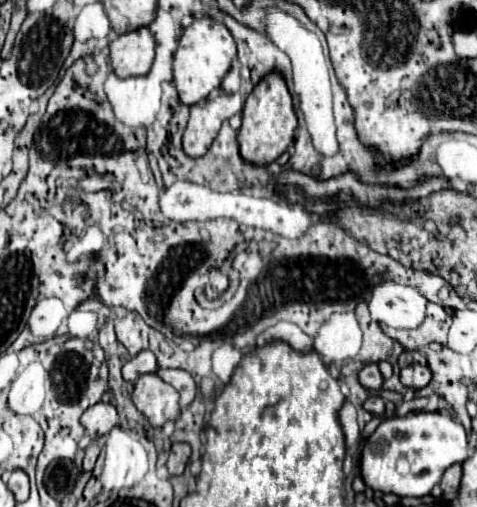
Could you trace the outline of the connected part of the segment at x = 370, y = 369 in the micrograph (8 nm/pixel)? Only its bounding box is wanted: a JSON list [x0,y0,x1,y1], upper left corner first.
[359,363,383,391]

